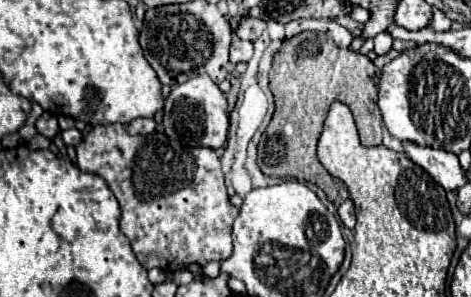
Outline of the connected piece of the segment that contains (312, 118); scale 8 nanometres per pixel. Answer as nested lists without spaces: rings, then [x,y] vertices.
[[[301,32],[283,42],[269,70],[269,88],[275,96],[275,114],[259,140],[257,164],[265,176],[297,178],[317,184],[339,206],[349,198],[343,182],[337,182],[317,160],[317,140],[329,106],[337,100],[351,110],[363,144],[381,144],[381,112],[377,106],[381,70],[363,54],[335,46],[323,32]]]

